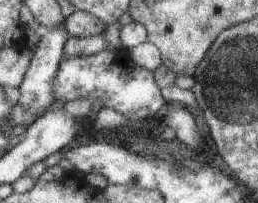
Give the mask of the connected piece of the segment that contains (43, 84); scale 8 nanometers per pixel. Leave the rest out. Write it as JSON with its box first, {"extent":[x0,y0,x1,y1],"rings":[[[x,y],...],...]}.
{"extent":[17,23,68,112],"rings":[[[63,23],[41,30],[35,52],[24,71],[18,90],[17,103],[30,111],[40,112],[54,102],[51,93],[52,78],[63,57],[63,46],[68,40]]]}

